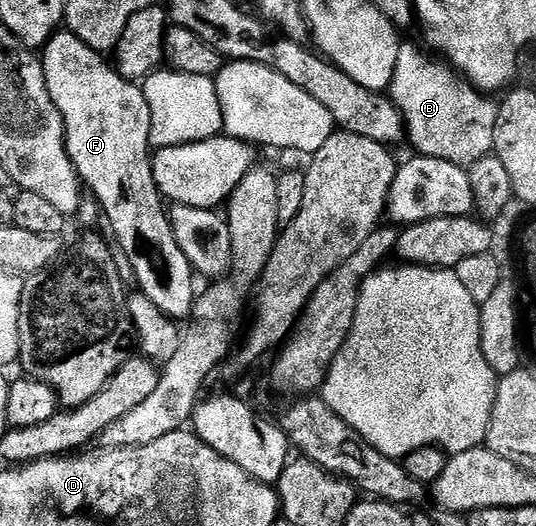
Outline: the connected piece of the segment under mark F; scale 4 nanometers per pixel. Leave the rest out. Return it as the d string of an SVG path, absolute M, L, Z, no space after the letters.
M62 28L59 29L57 32L55 32L50 39L46 42L45 46L42 47L40 50L40 61L42 64L42 71L44 72L44 80L46 81L46 88L48 90L48 96L52 98L52 104L56 104L56 108L60 112L60 116L64 120L64 128L66 129L66 151L68 152L68 156L72 160L72 164L76 168L76 172L78 173L78 177L82 179L83 187L87 191L90 190L92 193L94 193L94 198L96 201L99 202L100 205L102 205L102 210L104 213L106 213L106 218L108 221L110 221L110 230L112 233L114 233L114 238L116 241L118 241L117 249L120 251L122 249L122 254L124 257L126 257L126 262L128 265L130 265L130 270L132 273L134 273L134 278L136 281L138 281L138 286L136 286L137 293L143 294L144 296L148 296L148 300L152 300L152 304L156 304L156 308L160 308L160 312L164 312L169 318L173 318L175 320L186 320L190 317L190 309L194 307L194 299L196 297L196 289L194 290L194 281L196 281L196 275L194 273L194 270L191 268L191 266L188 264L188 256L184 256L184 252L180 252L180 244L176 244L176 236L172 232L172 228L170 227L170 214L168 213L167 207L164 205L164 199L162 196L162 193L158 191L156 188L156 184L154 183L154 177L152 176L152 168L150 167L150 163L152 161L152 147L150 144L150 129L152 128L152 112L148 108L148 100L146 99L146 92L145 89L139 83L137 82L130 82L126 78L122 78L119 76L118 71L115 70L107 61L104 63L103 58L105 58L99 51L90 49L82 40L77 38L74 34L71 34L69 30Z

